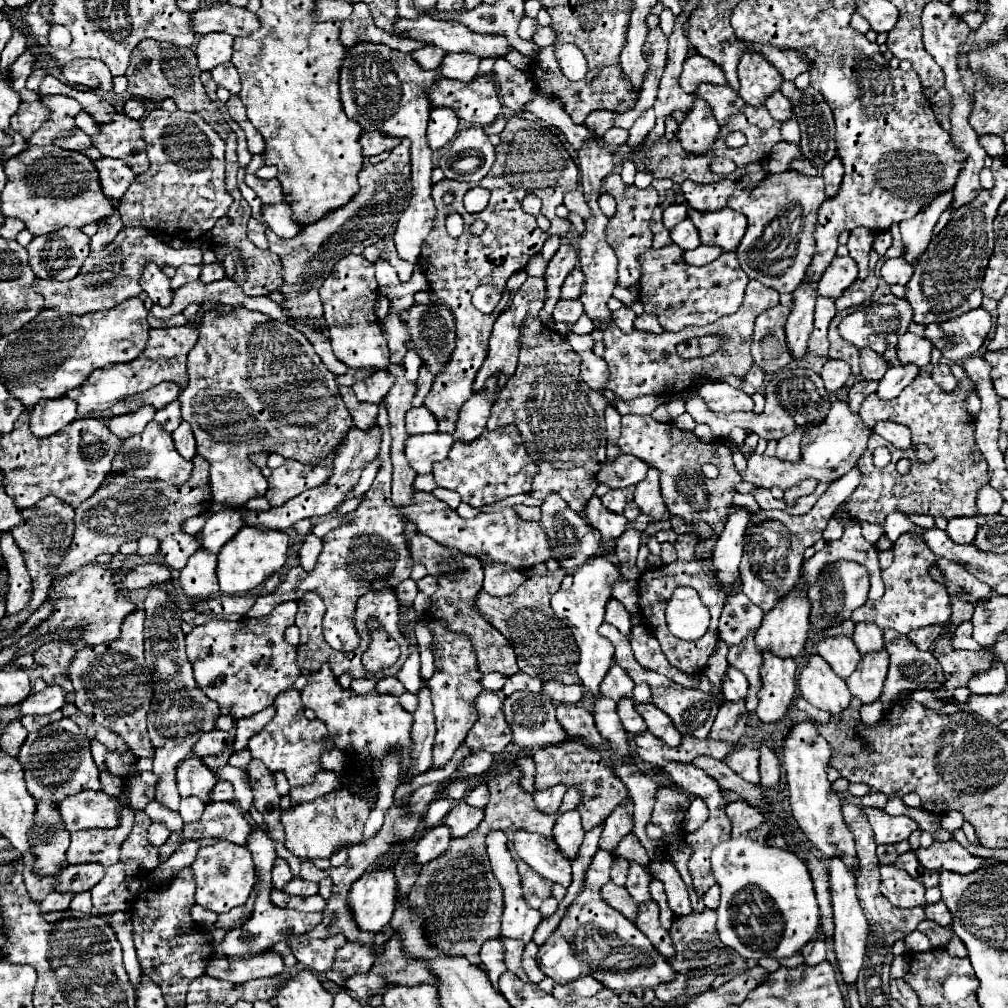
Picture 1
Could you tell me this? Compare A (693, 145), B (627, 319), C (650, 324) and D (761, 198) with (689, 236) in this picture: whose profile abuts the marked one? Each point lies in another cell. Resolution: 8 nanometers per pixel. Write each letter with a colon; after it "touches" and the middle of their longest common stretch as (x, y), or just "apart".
A: apart
B: apart
C: apart
D: apart

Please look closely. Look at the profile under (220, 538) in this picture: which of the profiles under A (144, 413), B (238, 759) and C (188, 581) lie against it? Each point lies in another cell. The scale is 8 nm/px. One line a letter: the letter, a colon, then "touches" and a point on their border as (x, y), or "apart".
A: apart
B: apart
C: touches (207, 551)

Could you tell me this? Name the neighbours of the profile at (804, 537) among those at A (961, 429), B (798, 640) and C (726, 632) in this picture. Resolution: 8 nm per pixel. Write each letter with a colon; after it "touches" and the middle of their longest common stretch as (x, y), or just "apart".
A: touches (857, 485)
B: touches (782, 598)
C: touches (752, 602)

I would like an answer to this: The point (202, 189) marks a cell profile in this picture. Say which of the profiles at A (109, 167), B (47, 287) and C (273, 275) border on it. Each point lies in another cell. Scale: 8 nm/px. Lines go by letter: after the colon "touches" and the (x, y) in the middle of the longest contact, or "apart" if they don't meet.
A: touches (127, 188)
B: touches (144, 227)
C: touches (226, 189)

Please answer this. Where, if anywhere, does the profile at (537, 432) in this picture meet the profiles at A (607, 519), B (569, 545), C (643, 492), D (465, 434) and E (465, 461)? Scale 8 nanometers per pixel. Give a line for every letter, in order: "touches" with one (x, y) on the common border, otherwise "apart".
A: touches (586, 502)
B: touches (564, 501)
C: apart
D: touches (493, 404)
E: touches (525, 448)

